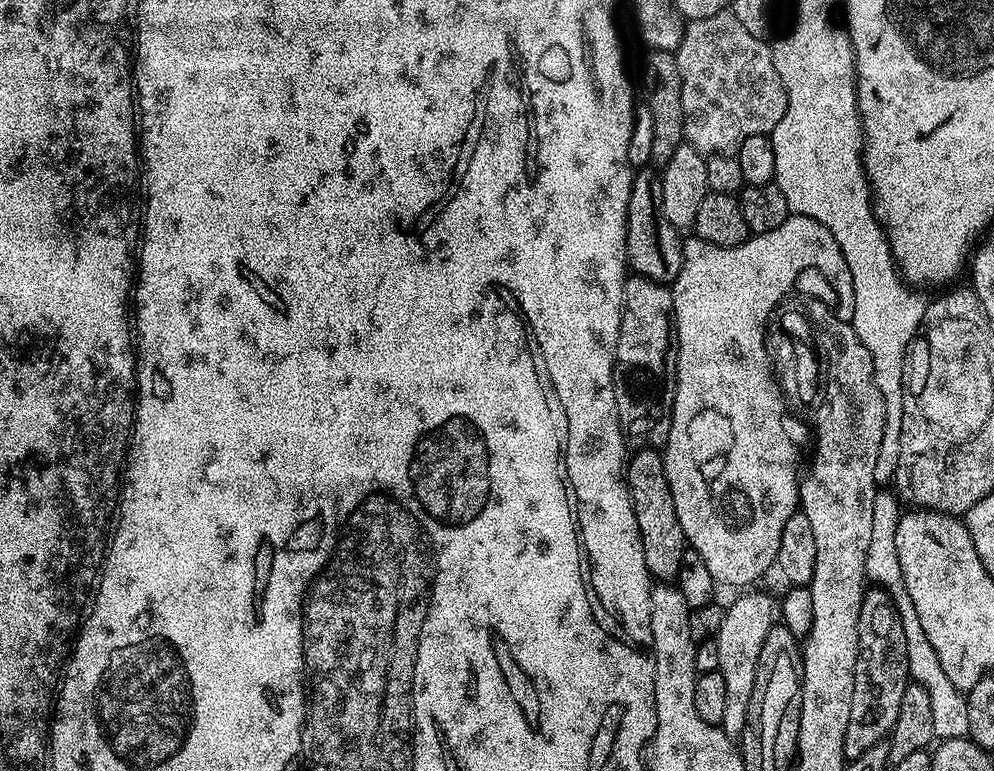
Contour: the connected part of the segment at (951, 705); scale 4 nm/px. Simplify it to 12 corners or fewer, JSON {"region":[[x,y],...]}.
{"region":[[877,491],[864,574],[891,594],[908,674],[930,694],[935,739],[968,736],[956,688],[906,594],[894,530],[902,504]]}

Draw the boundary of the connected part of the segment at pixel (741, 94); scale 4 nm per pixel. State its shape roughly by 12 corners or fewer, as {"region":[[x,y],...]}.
{"region":[[721,10],[674,53],[684,138],[735,154],[782,122],[768,40]]}

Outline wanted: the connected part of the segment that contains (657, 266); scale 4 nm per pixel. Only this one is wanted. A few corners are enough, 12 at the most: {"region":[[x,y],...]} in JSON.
{"region":[[662,175],[632,177],[629,269],[670,286],[682,270],[681,233],[662,210]]}

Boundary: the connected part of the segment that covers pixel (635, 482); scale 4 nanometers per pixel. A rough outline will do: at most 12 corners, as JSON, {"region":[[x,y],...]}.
{"region":[[664,457],[626,460],[648,573],[679,577],[686,541]]}

